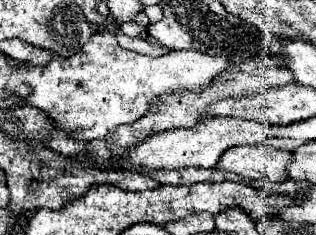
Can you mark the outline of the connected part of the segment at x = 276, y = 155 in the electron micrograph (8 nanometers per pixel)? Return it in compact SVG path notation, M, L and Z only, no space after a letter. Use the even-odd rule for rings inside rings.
M266 143L258 145L236 145L224 151L216 169L232 171L250 181L272 181L280 183L288 179L286 165L292 161L292 153L276 149Z

